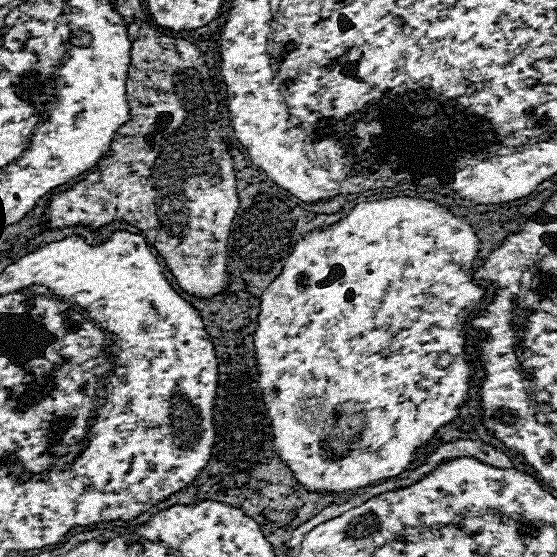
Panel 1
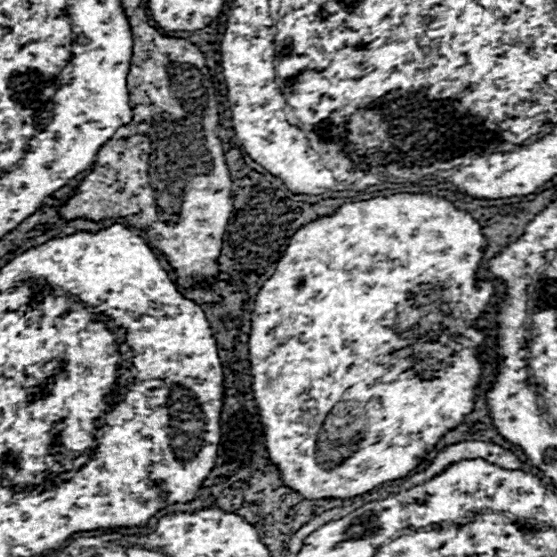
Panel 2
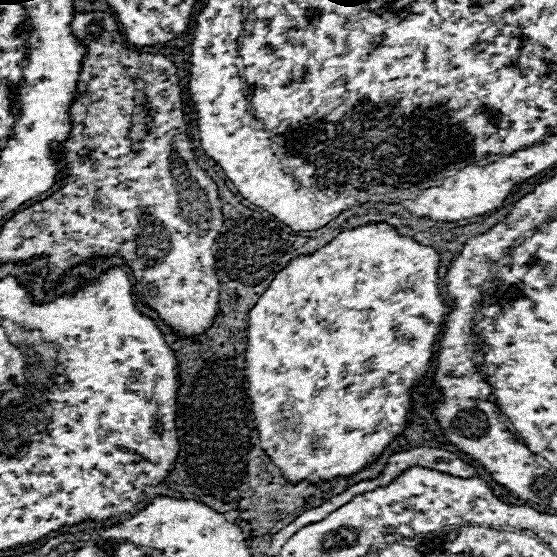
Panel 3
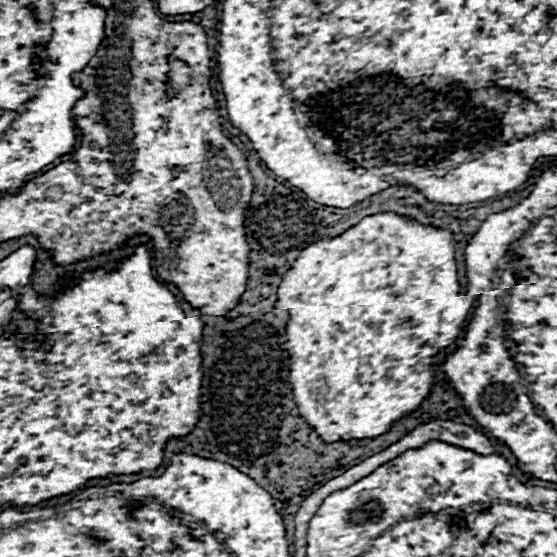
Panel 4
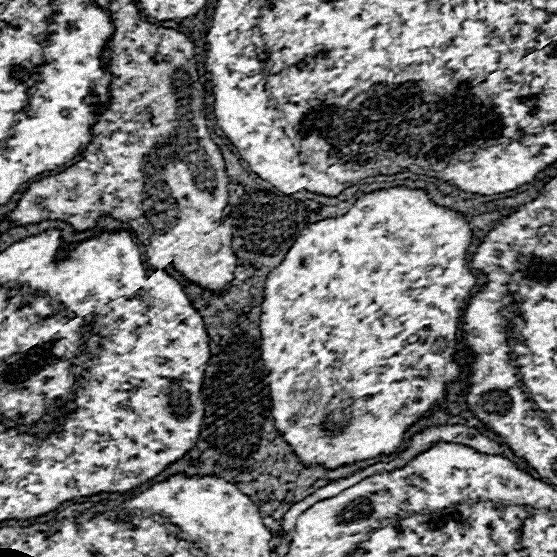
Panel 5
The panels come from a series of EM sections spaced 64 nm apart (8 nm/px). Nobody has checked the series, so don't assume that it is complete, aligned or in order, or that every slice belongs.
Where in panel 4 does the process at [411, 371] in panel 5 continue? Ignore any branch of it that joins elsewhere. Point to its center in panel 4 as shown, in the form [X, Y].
[368, 313]

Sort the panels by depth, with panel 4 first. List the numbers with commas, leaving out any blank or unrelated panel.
4, 3, 5, 1, 2

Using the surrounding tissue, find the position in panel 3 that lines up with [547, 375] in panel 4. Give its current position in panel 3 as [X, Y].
[515, 396]

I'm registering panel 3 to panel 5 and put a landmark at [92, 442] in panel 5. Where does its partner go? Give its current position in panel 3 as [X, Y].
[74, 479]

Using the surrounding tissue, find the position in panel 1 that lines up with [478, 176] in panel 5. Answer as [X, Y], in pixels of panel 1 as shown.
[478, 189]

